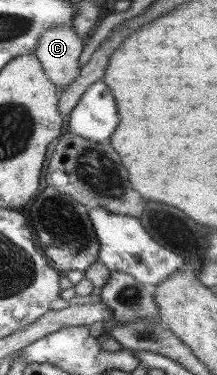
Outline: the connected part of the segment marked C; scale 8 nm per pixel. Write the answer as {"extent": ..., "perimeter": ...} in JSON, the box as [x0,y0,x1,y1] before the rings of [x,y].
{"extent":[33,23,84,94],"perimeter":[[[70,23],[50,25],[38,35],[33,53],[46,76],[55,84],[58,94],[79,73],[78,56],[84,42]]]}

